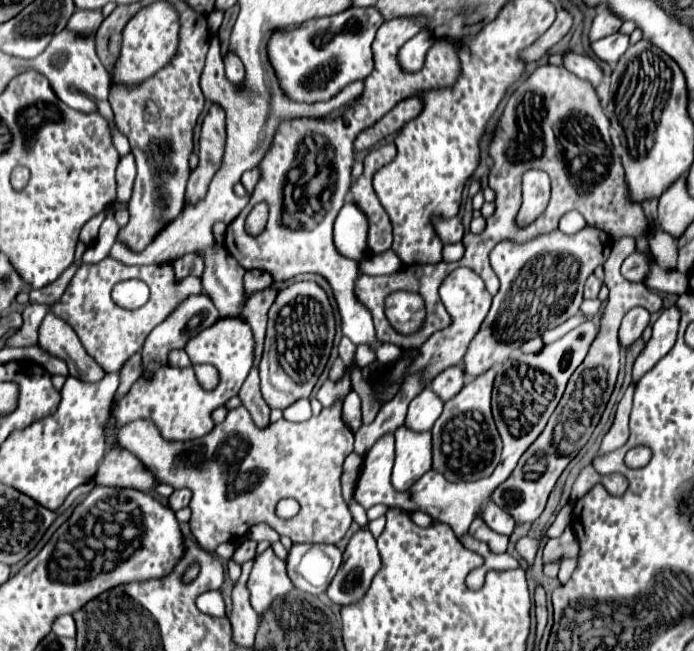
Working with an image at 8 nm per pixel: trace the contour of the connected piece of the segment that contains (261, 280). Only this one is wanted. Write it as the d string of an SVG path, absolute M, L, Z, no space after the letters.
M247 271L245 273L245 293L247 293L247 297L253 289L265 289L271 283L273 283L273 279L265 271Z

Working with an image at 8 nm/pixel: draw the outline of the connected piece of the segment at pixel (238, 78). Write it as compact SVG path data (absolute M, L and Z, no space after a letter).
M228 53L224 57L224 64L225 75L229 83L233 83L233 85L239 87L245 81L245 67L243 67L243 63L235 55Z

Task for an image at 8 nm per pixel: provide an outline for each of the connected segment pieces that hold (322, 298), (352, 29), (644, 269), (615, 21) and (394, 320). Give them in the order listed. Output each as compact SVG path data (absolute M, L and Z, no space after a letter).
M299 281L299 283L291 283L289 287L277 293L277 299L269 309L269 323L267 323L267 335L265 335L265 359L261 365L261 369L267 367L267 373L269 373L267 379L269 379L271 391L267 391L267 383L263 383L263 399L271 409L283 411L297 399L311 395L331 355L333 339L335 339L335 315L333 315L331 301L321 285L317 285L315 281Z
M349 7L329 19L307 21L305 25L277 31L269 41L269 59L287 95L307 103L327 101L345 85L369 77L373 71L371 43L383 21L375 7Z
M633 251L621 265L621 273L625 279L635 281L635 283L643 283L651 271L653 265L653 257L643 255L639 251Z
M599 7L597 15L595 15L595 21L593 21L593 27L589 31L589 39L591 41L599 41L599 39L603 39L603 37L619 31L621 25L623 25L621 17L611 15L611 11L605 9L605 7Z
M393 293L385 301L385 315L399 333L413 333L425 317L423 299L415 293Z

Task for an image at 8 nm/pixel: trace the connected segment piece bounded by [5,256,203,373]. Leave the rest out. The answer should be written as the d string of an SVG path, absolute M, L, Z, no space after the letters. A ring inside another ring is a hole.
M107 256L97 264L83 264L79 269L83 269L82 267L89 268L89 275L85 271L78 270L71 283L67 285L63 297L57 303L39 305L39 307L29 303L25 307L23 325L17 333L13 333L5 339L5 347L37 345L37 329L39 329L43 317L47 313L55 313L57 317L67 319L69 325L73 325L75 333L81 339L81 345L87 351L87 355L93 357L105 373L111 373L111 371L119 369L119 365L123 365L123 361L127 361L133 353L137 353L143 347L143 339L147 337L147 333L151 333L151 329L155 325L159 325L163 321L163 317L167 317L167 313L171 313L175 303L183 301L183 297L189 297L191 293L203 292L201 278L185 277L185 279L177 279L171 263L153 263L153 265L143 265L143 267L129 267L129 265L123 265L117 259ZM121 279L141 279L141 281L147 283L147 287L151 289L151 297L141 309L127 311L127 309L121 309L117 303L113 303L111 289Z

